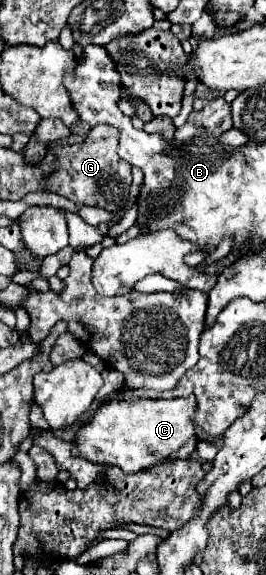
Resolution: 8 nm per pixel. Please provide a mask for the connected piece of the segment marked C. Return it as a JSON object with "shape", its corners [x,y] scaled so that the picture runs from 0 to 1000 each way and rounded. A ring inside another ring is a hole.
{"shape":[[[417,694],[350,729],[305,743],[289,757],[282,788],[387,809],[455,812],[470,823],[515,823],[545,812],[583,812],[620,798],[711,798],[741,781],[748,760],[733,753],[726,722],[741,694]]]}

